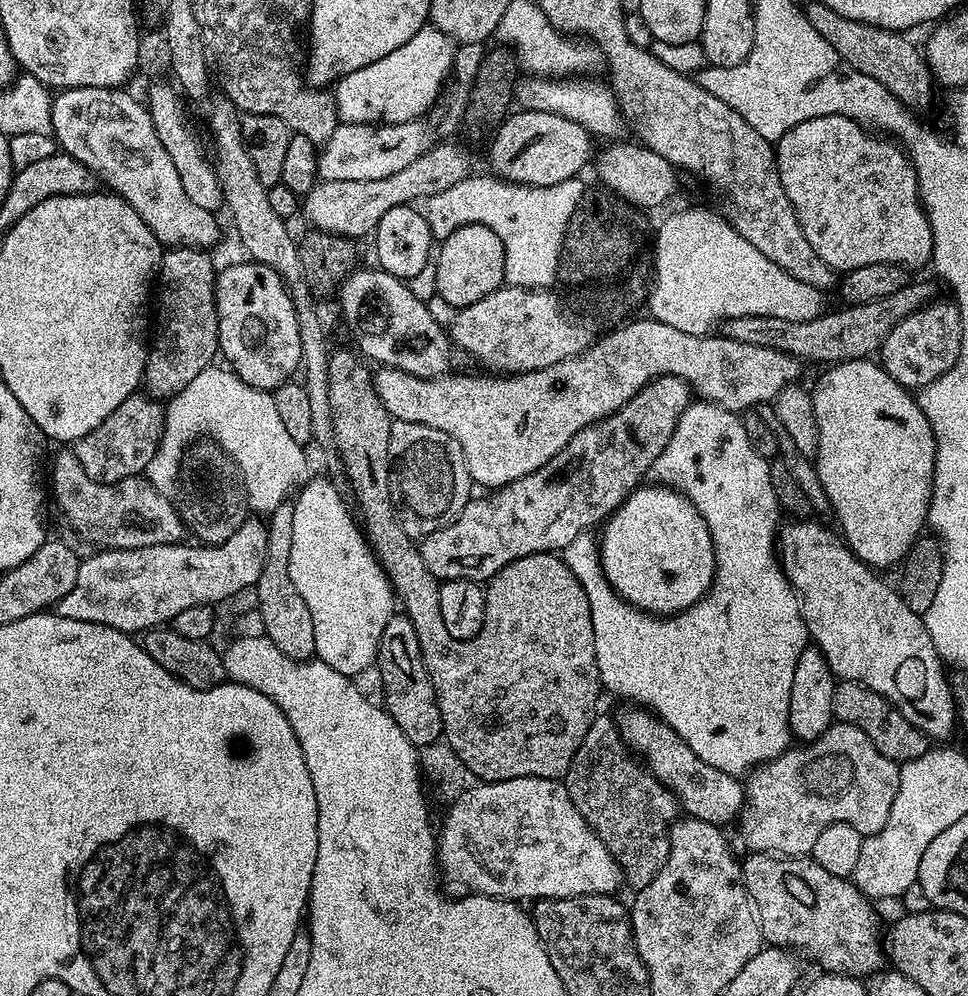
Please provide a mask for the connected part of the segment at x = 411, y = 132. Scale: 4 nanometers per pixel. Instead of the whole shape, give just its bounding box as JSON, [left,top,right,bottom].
[318,118,434,182]

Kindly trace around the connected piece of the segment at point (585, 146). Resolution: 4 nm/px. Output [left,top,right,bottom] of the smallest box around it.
[488,111,592,186]

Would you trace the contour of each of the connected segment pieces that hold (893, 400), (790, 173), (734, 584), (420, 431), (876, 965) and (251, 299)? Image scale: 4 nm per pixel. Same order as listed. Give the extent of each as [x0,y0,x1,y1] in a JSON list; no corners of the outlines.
[[811,359,934,570],[774,116,934,274],[562,402,810,778],[388,421,474,542],[742,852,886,978],[216,262,302,390]]

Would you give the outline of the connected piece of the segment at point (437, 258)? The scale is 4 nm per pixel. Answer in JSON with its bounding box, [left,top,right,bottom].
[434,224,506,309]

